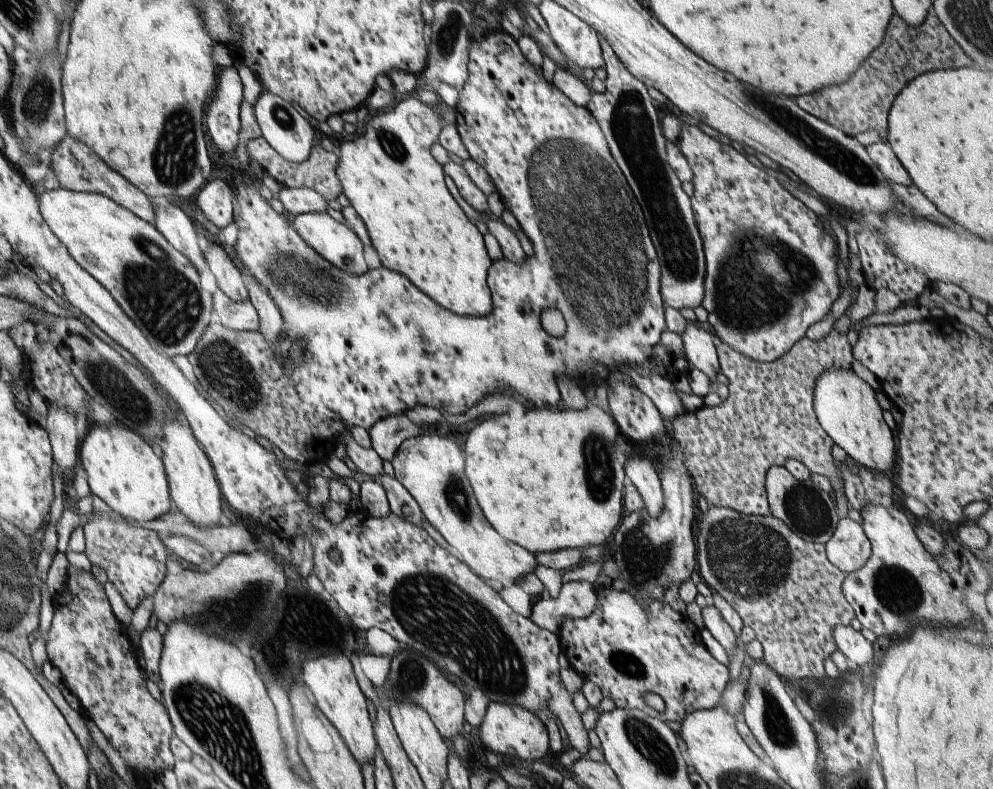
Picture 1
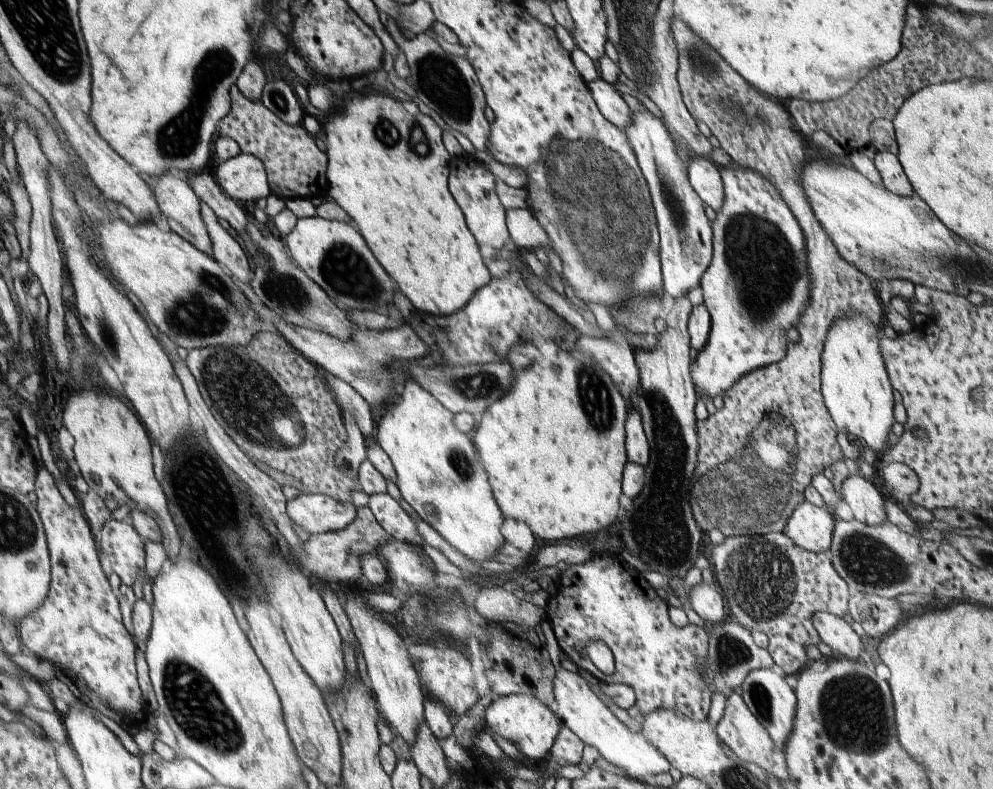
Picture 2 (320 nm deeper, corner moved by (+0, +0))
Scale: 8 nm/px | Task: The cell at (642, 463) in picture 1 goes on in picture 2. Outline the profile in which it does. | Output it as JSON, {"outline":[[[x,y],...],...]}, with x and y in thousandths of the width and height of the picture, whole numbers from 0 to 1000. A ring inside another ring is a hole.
{"outline":[[[638,513],[633,515],[629,532],[629,567],[634,584],[651,593],[655,580],[655,564],[648,544],[646,525]]]}

